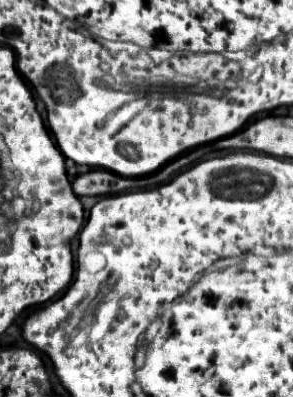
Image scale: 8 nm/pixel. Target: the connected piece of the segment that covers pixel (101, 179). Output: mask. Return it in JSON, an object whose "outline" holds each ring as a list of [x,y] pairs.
{"outline":[[[89,170],[75,178],[73,192],[77,196],[107,196],[135,188],[135,178],[117,176],[109,170]]]}

